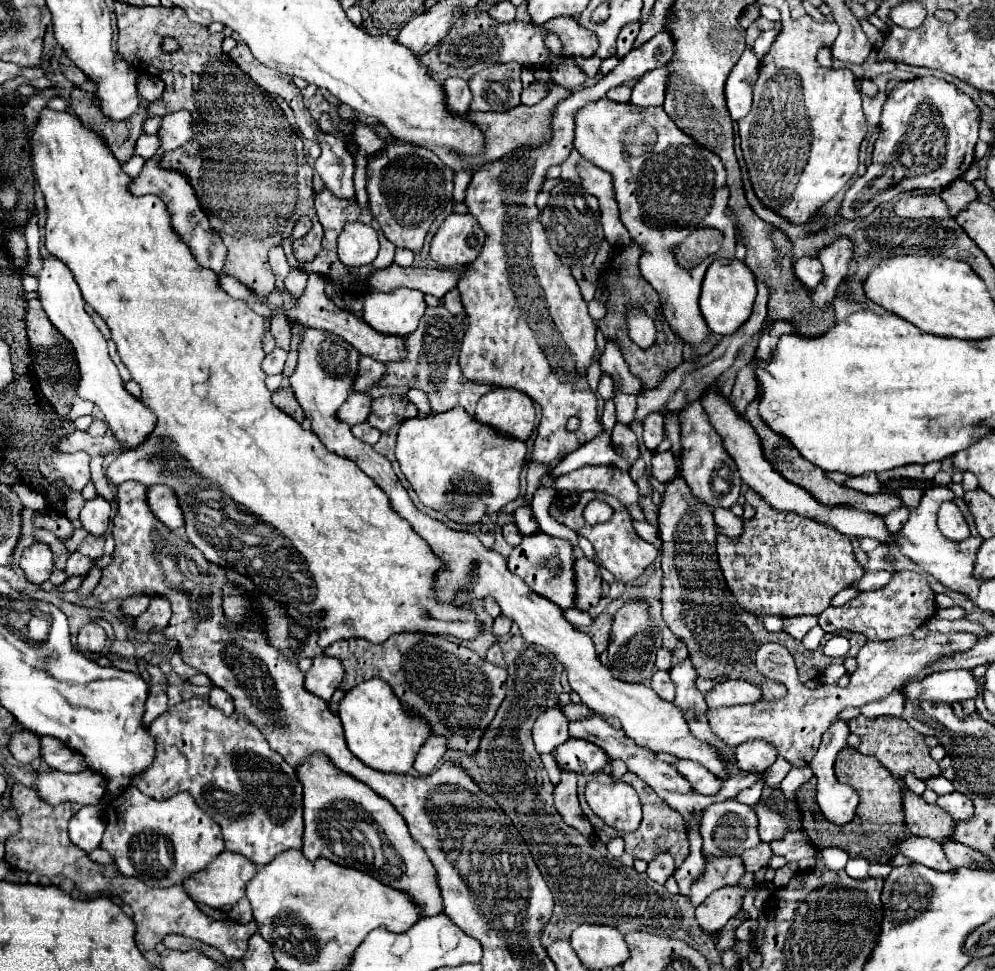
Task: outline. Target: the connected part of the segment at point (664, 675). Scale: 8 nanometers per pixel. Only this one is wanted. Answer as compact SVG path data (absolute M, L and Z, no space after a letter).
M656 670L654 676L652 676L652 688L654 688L654 692L656 692L660 698L664 698L664 700L668 700L668 702L674 700L676 688L674 688L674 682L670 680L670 672Z

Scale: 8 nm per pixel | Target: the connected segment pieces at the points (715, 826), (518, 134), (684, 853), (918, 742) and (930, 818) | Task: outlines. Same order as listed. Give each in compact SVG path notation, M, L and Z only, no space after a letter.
M734 798L708 806L700 820L700 832L702 832L702 856L706 862L718 856L740 856L744 850L760 844L758 820L754 810Z
M540 68L534 72L538 80L542 80L548 86L548 94L544 100L540 100L536 106L516 106L508 112L468 112L468 120L472 120L474 124L478 124L486 136L486 152L478 158L466 158L468 164L472 168L480 166L480 162L494 162L500 160L508 154L512 154L518 148L540 148L546 146L552 140L552 108L562 102L564 98L568 98L568 94L572 94L568 88L562 88L558 84L554 84L548 76L546 68Z
M628 772L626 774L626 782L632 784L634 790L638 790L638 796L642 798L642 806L644 806L644 820L642 820L642 830L636 830L636 832L630 832L630 834L620 834L618 830L606 826L596 814L592 812L584 812L588 814L588 818L592 820L592 826L594 826L594 832L596 836L606 844L610 838L614 836L622 836L626 840L626 852L632 856L632 858L642 858L646 862L650 862L654 858L654 854L658 852L670 852L674 856L674 862L676 866L682 866L682 862L688 858L690 854L690 844L688 844L688 834L686 834L686 826L682 822L682 814L678 810L672 810L672 806L668 806L660 796L656 796L656 792L646 786L646 782L642 782L636 774Z
M858 716L848 722L850 730L862 738L862 744L858 746L858 752L866 756L874 756L884 768L888 768L894 776L904 778L906 774L914 774L920 780L928 780L932 776L940 776L938 762L930 756L930 748L924 744L924 736L918 734L904 722L902 718L892 716L880 716L880 718L866 718Z
M906 788L902 794L902 806L906 828L914 836L928 836L938 842L952 836L952 828L956 822L944 810L940 810L938 804L926 804L922 796Z

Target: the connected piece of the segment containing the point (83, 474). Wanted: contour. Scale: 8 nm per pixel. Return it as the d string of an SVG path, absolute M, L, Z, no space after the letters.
M86 452L54 454L40 462L40 472L50 482L64 480L72 490L82 490L90 480L88 464L90 464L90 456Z

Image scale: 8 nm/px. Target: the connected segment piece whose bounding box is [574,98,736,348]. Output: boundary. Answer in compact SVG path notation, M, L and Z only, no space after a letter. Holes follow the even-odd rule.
M608 98L584 106L576 114L574 148L584 160L612 176L620 218L632 240L642 248L642 276L658 290L664 318L684 342L698 348L710 330L700 314L700 288L706 268L716 258L734 258L736 230L726 216L728 186L726 168L716 154L698 146L672 118L658 108L638 108ZM696 228L718 228L724 232L722 248L692 270L678 264L674 248Z

